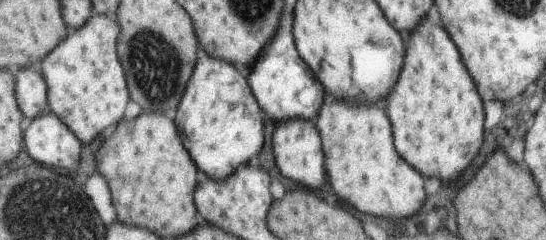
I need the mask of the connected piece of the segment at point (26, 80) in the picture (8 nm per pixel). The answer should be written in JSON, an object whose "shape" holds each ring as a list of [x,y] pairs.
{"shape":[[[23,68],[16,71],[18,76],[18,100],[28,122],[51,113],[50,85],[43,71]]]}

